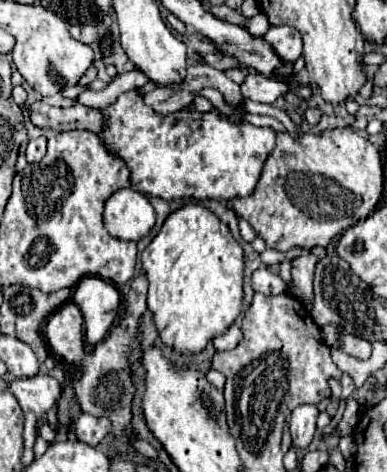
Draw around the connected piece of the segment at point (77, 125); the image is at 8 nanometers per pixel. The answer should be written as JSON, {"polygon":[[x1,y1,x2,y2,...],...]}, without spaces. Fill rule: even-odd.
{"polygon":[[36,102,30,106,30,120,38,128,48,128,54,132,90,130,98,134,104,126,104,116,98,110,82,104,74,104,70,108,54,108,44,102]]}

